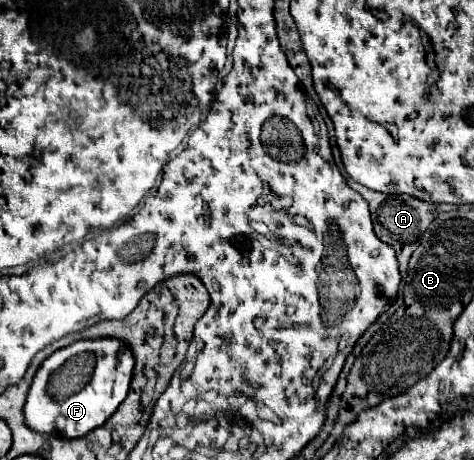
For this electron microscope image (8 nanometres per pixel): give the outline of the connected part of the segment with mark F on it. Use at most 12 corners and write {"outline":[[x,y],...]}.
{"outline":[[120,339],[58,349],[32,379],[24,423],[84,437],[126,399]]}

